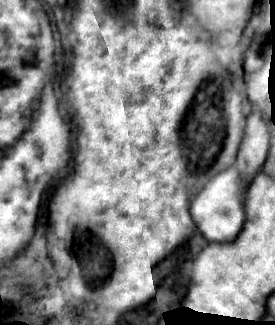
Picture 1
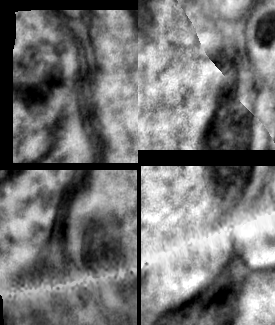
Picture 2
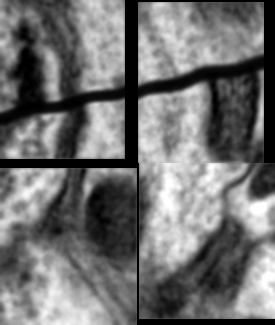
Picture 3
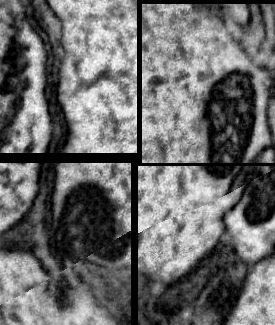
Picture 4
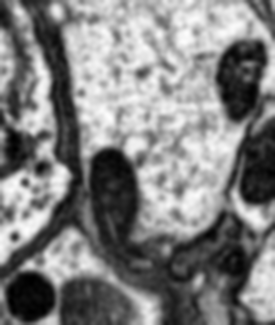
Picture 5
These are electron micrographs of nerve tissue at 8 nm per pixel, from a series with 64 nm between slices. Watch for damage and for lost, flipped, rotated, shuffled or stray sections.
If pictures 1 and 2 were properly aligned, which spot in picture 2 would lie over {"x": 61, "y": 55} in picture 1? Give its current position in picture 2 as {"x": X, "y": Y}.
{"x": 87, "y": 71}

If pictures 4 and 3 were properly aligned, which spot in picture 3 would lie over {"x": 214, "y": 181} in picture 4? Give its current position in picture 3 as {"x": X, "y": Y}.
{"x": 228, "y": 154}

